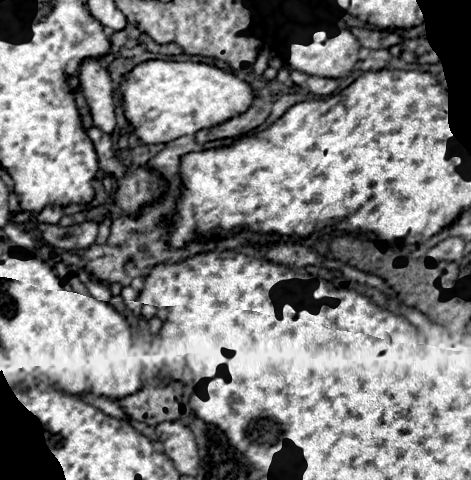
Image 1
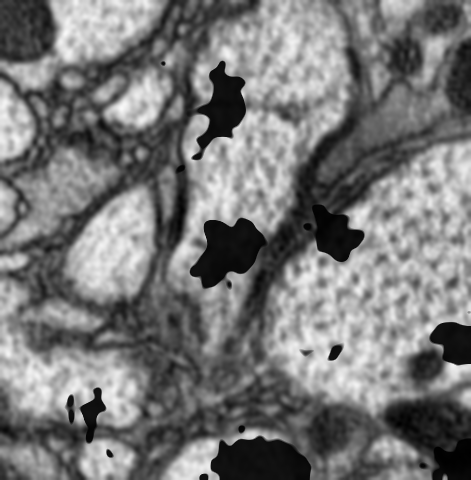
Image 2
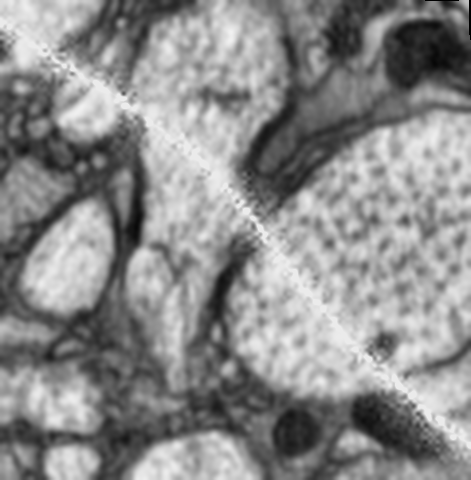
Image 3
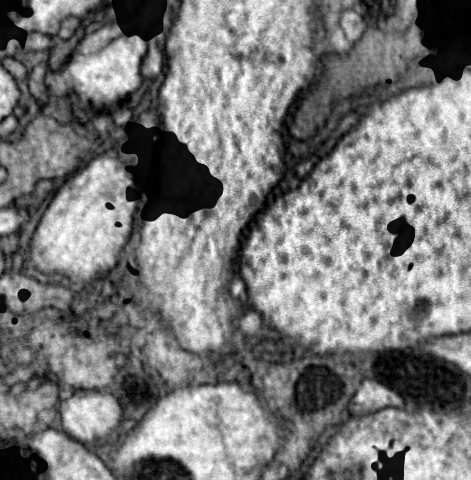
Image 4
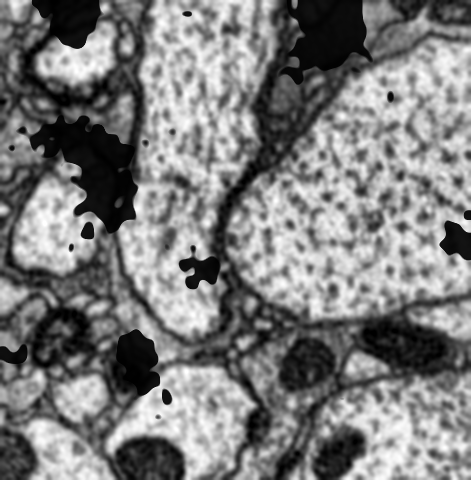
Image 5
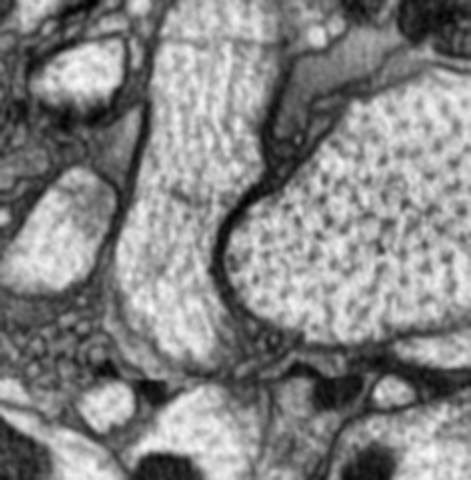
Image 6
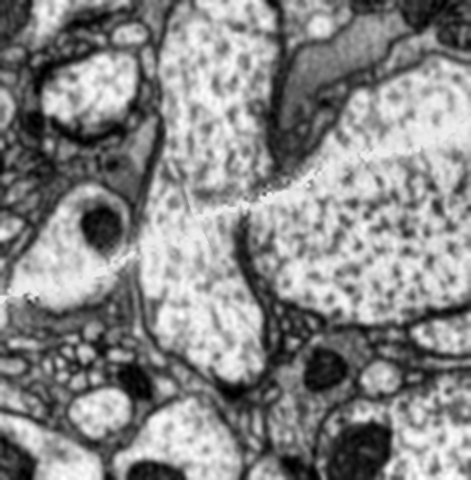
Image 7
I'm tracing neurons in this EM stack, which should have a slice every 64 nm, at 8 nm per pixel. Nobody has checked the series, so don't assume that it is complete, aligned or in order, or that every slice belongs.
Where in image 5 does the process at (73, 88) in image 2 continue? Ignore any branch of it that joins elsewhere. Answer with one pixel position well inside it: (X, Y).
(2, 31)

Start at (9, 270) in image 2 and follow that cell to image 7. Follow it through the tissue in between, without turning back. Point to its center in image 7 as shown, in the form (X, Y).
(4, 231)

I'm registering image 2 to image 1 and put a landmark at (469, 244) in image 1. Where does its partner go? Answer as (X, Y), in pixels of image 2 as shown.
(385, 60)

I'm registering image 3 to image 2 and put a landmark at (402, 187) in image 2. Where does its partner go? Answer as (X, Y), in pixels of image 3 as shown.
(346, 173)

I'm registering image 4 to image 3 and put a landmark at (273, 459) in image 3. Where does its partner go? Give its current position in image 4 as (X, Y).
(293, 414)

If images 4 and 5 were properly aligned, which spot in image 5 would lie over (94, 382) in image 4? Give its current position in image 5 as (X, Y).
(83, 368)

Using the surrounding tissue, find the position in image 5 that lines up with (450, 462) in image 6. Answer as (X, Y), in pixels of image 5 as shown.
(425, 432)

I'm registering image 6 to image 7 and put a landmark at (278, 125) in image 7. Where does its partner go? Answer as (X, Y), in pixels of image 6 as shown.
(273, 133)

